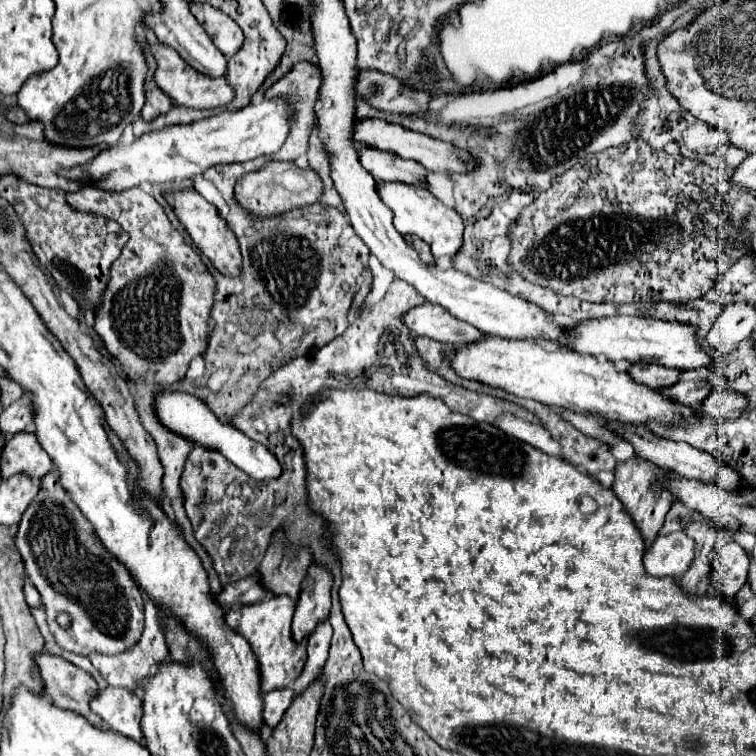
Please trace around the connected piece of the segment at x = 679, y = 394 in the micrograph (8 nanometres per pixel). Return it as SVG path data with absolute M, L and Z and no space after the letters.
M693 380L693 382L677 382L669 388L663 390L663 396L669 396L669 400L677 400L685 406L699 406L705 396L711 392L709 384L703 384L703 380Z

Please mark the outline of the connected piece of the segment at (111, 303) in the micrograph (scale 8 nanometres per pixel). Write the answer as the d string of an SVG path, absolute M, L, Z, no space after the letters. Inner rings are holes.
M81 188L67 194L67 204L71 204L77 212L93 212L107 220L115 220L129 234L129 242L123 246L121 256L109 270L111 280L105 288L105 296L101 296L101 308L97 308L97 316L93 318L93 330L101 336L111 356L131 380L147 384L173 384L183 380L191 360L205 354L209 344L207 336L215 296L215 278L201 262L201 256L183 242L183 236L171 226L155 198L139 188L119 194L107 194L97 188Z

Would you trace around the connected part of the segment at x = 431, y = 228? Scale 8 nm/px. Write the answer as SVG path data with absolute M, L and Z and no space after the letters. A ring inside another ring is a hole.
M383 182L377 184L377 194L385 206L395 212L395 228L399 234L415 234L431 246L433 256L453 256L461 248L463 240L463 220L453 210L439 202L429 190L417 188L403 182Z

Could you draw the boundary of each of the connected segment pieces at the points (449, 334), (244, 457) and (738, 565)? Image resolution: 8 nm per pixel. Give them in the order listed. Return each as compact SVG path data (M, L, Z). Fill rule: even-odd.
M425 302L403 314L403 324L417 336L427 336L445 344L469 344L483 338L483 334L471 324L457 320L445 308Z
M163 390L155 394L155 402L153 402L153 410L157 420L171 432L181 434L183 438L191 440L193 444L199 444L203 448L209 450L217 450L221 452L227 460L231 460L237 468L241 468L245 474L253 476L255 480L267 480L267 478L277 478L281 472L279 462L275 460L275 456L263 446L257 444L255 440L247 438L243 432L239 432L237 428L223 424L211 410L209 406L199 400L193 394L187 392L171 392L171 390Z
M739 544L721 546L711 560L709 586L719 598L733 598L747 580L749 556Z

